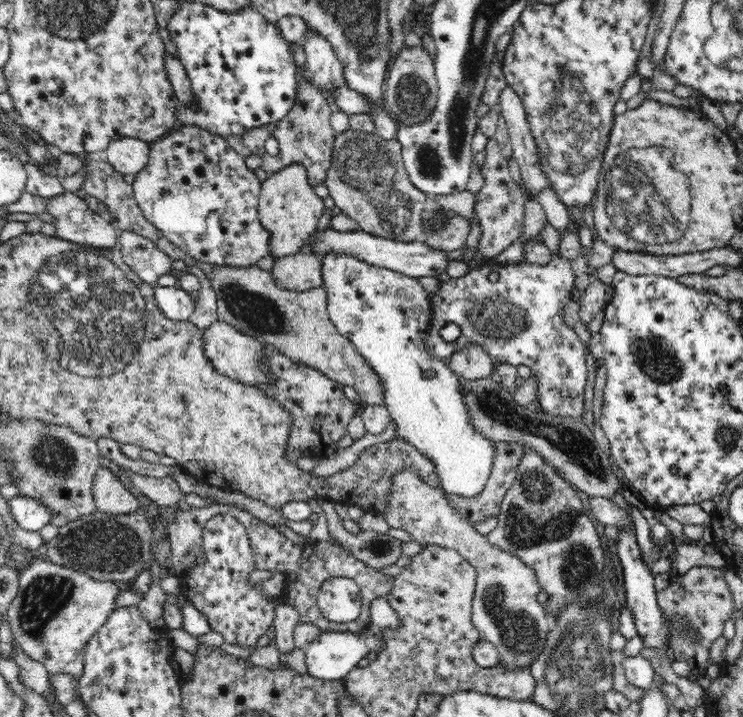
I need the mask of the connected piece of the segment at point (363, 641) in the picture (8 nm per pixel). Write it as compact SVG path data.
M371 625L359 633L325 631L315 638L304 649L304 660L310 676L325 681L339 681L358 666L358 662L366 655L371 657L380 650L384 641L378 637L376 629Z

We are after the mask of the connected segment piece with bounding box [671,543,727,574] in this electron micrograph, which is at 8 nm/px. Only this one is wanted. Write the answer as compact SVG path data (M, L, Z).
M677 543L676 551L671 558L671 566L676 568L678 574L684 574L686 570L690 570L692 567L718 566L725 568L727 563L720 552L710 555L698 546Z

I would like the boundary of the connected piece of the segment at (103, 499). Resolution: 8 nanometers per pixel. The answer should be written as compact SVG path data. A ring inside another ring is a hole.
M101 467L96 472L92 494L100 512L119 515L140 511L138 499L124 488L108 468Z

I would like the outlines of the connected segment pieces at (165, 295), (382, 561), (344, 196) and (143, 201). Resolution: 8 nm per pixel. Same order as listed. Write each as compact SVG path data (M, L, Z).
M160 286L153 289L156 304L170 320L189 321L194 312L193 294L179 286Z
M318 499L315 501L326 514L328 528L335 542L351 550L358 561L365 562L368 566L382 568L394 564L402 554L402 541L391 538L388 533L375 531L362 531L352 534L344 529L344 525L338 517L334 501Z
M348 129L335 138L331 159L331 167L328 169L324 184L334 205L356 223L358 230L391 241L425 242L427 236L423 230L423 214L424 206L428 206L428 198L409 180L409 174L401 158L401 146L396 138L386 140L377 133Z
M178 125L172 132L169 131L164 137L150 143L149 161L144 170L141 170L133 182L133 193L136 197L137 205L141 208L144 216L152 223L162 234L180 250L189 254L190 259L201 260L213 265L230 265L232 267L246 267L256 264L260 258L270 256L270 233L262 226L259 219L259 196L261 183L258 177L250 171L242 156L239 156L230 145L226 138L220 134L212 134L210 130L200 128L195 125Z

